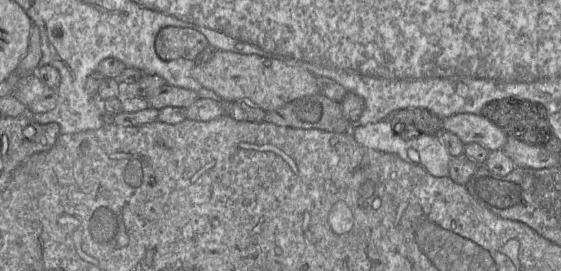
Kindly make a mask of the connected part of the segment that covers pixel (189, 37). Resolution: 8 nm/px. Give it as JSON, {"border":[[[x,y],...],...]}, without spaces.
{"border":[[[166,27],[155,41],[155,51],[164,61],[176,59],[195,60],[197,55],[210,45],[207,38],[193,28]]]}

